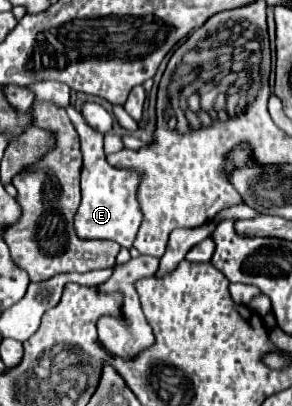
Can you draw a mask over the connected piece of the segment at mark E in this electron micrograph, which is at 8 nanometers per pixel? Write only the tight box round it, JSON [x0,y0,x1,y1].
[67,103,141,249]

